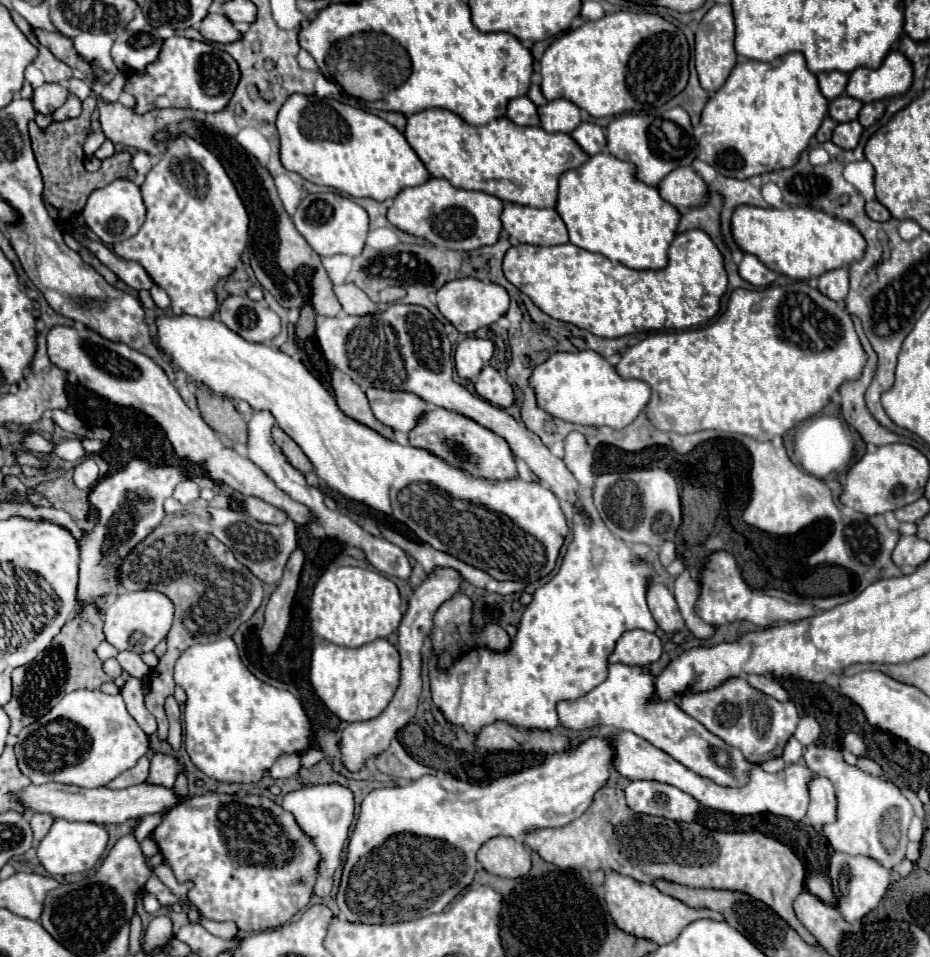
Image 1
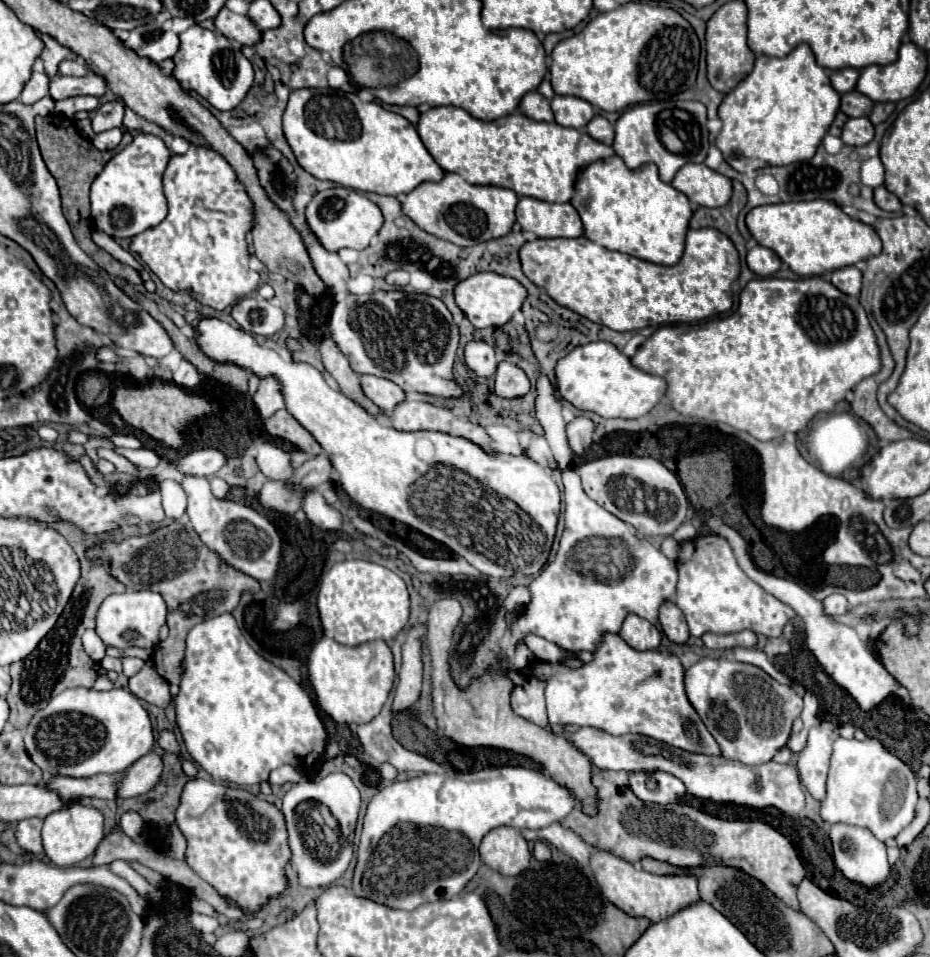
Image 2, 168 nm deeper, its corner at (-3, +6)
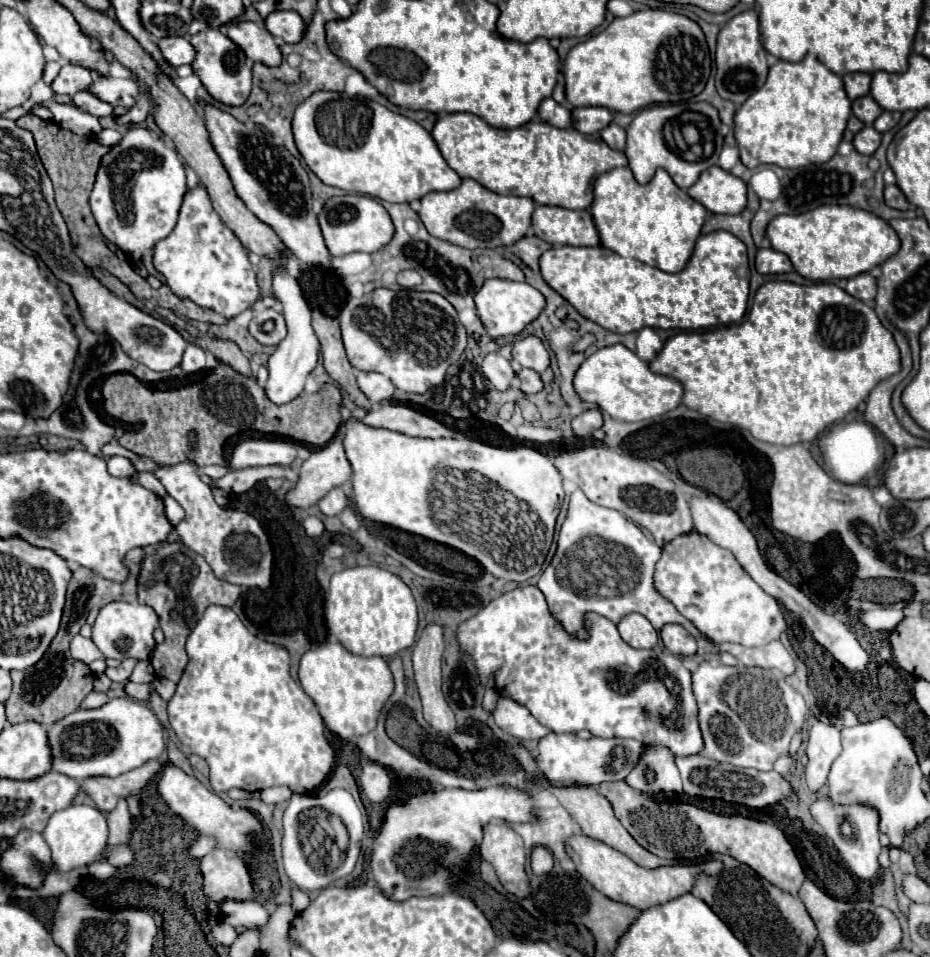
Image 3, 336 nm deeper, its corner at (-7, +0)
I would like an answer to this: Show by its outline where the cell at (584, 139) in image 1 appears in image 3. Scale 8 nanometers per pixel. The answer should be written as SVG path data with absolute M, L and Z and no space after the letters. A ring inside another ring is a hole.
M609 124L601 130L601 138L611 146L613 150L623 150L625 148L625 130L617 124Z

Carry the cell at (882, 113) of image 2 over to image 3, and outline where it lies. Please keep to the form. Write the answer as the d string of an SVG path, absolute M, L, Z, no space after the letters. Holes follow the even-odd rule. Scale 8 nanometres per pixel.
M885 110L885 112L875 120L875 124L873 124L873 126L875 126L875 130L877 130L877 132L881 132L881 134L883 134L883 132L891 130L897 122L899 122L899 112L887 112L887 110Z

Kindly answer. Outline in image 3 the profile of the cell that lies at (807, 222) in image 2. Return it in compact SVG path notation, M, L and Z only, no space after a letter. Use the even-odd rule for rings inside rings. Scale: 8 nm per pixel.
M823 204L793 216L775 216L767 226L767 238L773 250L789 256L797 274L815 282L869 272L873 266L881 266L889 256L897 254L901 246L895 230L885 220L865 210L835 204Z

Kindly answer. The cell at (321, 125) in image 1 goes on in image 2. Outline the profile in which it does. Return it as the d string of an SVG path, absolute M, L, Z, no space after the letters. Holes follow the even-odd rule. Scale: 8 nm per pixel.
M301 88L289 96L287 110L283 114L283 132L289 146L295 152L297 162L315 178L331 180L345 188L361 192L377 192L385 196L409 194L421 182L439 182L445 172L433 160L425 144L421 142L417 128L391 110L385 110L377 102L363 102L357 94L341 94L331 88Z

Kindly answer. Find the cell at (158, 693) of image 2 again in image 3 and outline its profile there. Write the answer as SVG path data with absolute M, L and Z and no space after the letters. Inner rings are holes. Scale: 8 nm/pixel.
M129 682L129 684L125 686L125 692L127 692L131 698L135 698L135 700L147 702L147 700L151 700L151 694L155 692L155 688L153 688L151 682L149 682L149 684L135 684L135 682Z

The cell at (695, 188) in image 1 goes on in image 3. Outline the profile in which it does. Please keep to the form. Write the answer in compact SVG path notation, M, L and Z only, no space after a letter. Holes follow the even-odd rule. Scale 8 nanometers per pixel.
M719 166L707 168L687 194L713 214L739 214L747 204L747 184Z

